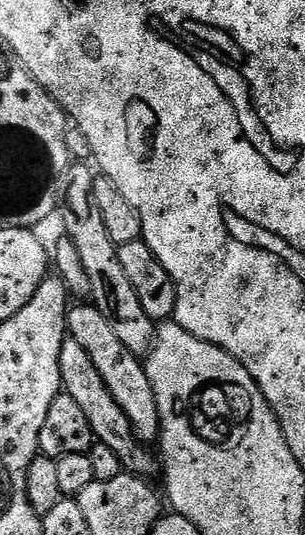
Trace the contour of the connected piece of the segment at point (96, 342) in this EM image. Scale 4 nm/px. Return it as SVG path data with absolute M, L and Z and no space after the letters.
M74 305L69 308L66 316L66 325L69 338L80 341L82 348L92 357L92 365L96 365L96 373L104 377L104 385L108 393L120 405L130 424L134 426L134 436L143 445L150 445L150 442L157 440L160 435L160 417L158 416L158 406L156 397L152 393L152 385L148 381L148 373L143 360L137 355L128 353L124 349L120 337L116 337L116 332L112 325L108 325L108 320L104 318L104 313L100 313L93 305Z

